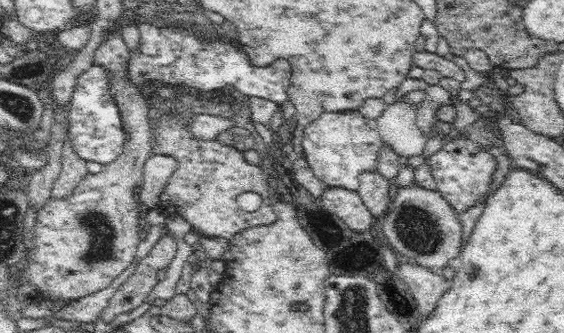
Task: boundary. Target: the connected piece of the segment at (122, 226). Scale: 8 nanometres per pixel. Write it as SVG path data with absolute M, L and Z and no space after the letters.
M112 30L110 32L110 36L108 39L104 40L102 44L95 50L94 55L94 64L102 67L105 70L105 74L107 75L107 88L109 88L109 94L111 98L113 98L115 107L118 109L118 114L120 115L122 124L121 128L123 129L124 140L122 144L121 153L116 157L116 160L113 160L111 163L108 163L104 166L102 172L98 172L96 174L88 173L86 176L82 177L82 180L76 185L76 188L66 198L49 198L46 201L46 204L38 210L38 220L36 220L36 226L34 226L34 248L31 250L31 262L24 261L20 264L20 268L22 268L24 277L19 277L23 279L28 279L28 281L34 283L36 289L42 292L40 294L40 300L65 300L66 302L71 302L72 300L78 300L78 298L86 297L96 291L102 290L106 288L116 277L120 276L120 274L130 266L133 262L136 254L136 247L140 241L140 232L137 232L139 226L139 220L141 216L141 204L137 198L137 191L142 186L142 175L143 175L143 167L152 156L150 152L150 125L149 125L149 106L144 102L144 98L142 97L141 87L138 86L132 79L129 77L129 60L130 60L130 49L126 46L123 41L122 35L120 35L120 31Z

